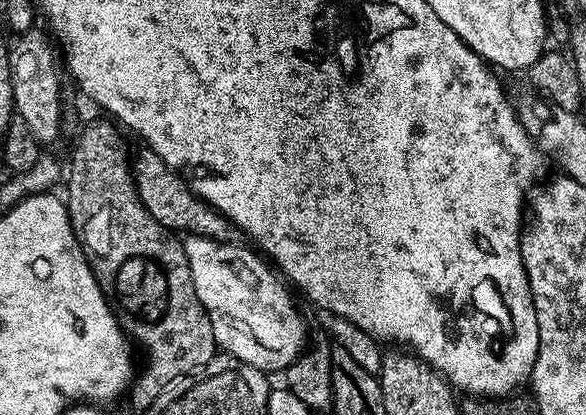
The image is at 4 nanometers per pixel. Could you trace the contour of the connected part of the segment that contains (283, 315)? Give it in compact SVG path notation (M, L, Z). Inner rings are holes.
M187 235L183 239L185 257L188 258L197 300L208 314L215 345L223 353L240 358L246 365L267 374L272 374L274 370L285 371L285 368L305 349L304 322L292 304L286 290L287 285L277 276L273 267L251 247L238 246L234 243L208 239L205 236Z

